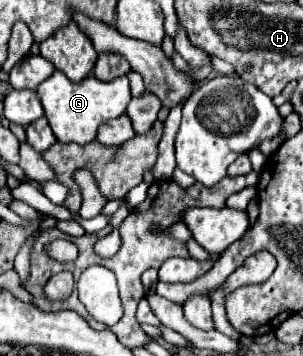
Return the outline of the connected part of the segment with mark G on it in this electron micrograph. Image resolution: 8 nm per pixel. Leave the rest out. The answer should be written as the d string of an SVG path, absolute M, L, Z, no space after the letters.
M55 71L43 85L37 87L37 95L43 103L47 121L61 143L79 143L87 145L97 137L97 129L101 123L115 119L125 113L127 103L131 99L127 77L117 77L113 81L99 81L93 75L85 77L79 83L69 81L61 71Z

